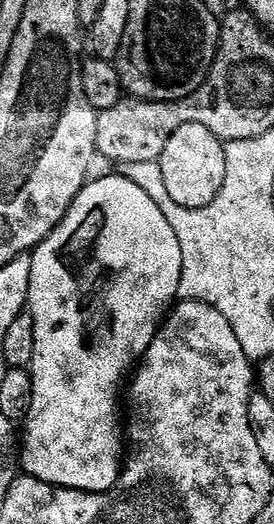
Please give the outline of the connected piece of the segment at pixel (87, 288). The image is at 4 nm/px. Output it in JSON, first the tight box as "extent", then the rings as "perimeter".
{"extent":[22,173,182,491],"perimeter":[[[122,173],[104,175],[85,183],[78,197],[70,205],[66,217],[31,252],[30,289],[27,310],[34,323],[34,355],[30,366],[33,381],[33,401],[22,427],[22,471],[25,476],[49,483],[55,487],[69,487],[72,491],[110,491],[120,480],[122,470],[122,399],[116,396],[120,382],[137,366],[150,349],[160,331],[160,325],[171,312],[180,294],[182,281],[182,245],[178,233],[170,225],[161,209]]]}

